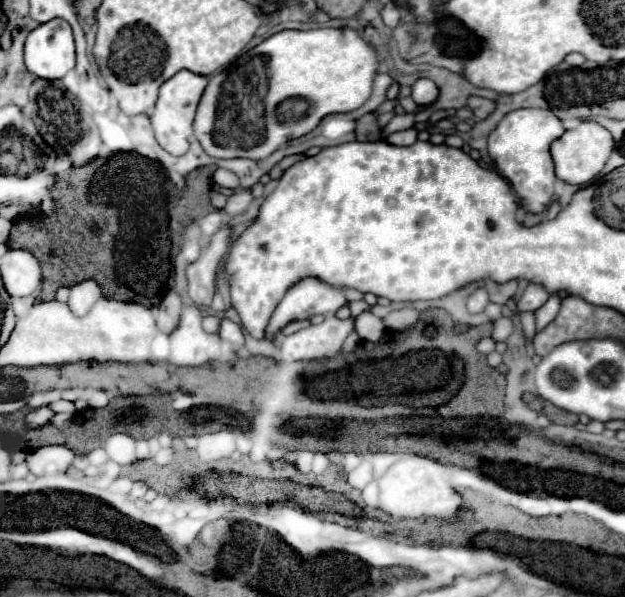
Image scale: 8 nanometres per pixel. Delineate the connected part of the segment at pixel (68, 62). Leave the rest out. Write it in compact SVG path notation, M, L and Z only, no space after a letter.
M64 19L38 25L26 39L24 61L42 79L62 79L76 65L72 27Z

